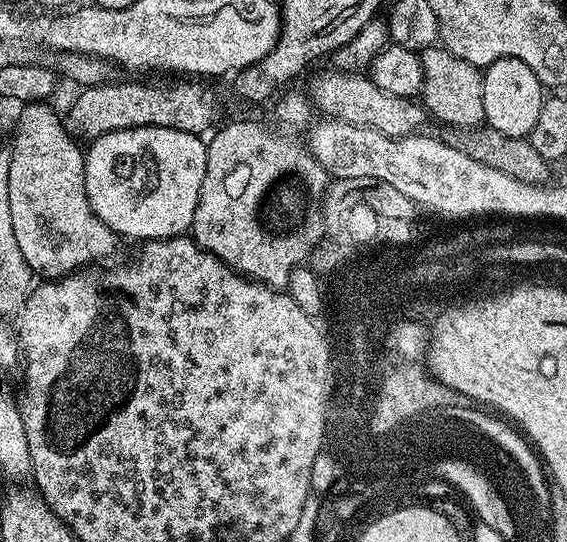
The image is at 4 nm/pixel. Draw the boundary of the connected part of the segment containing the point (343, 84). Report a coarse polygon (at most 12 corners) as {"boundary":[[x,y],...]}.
{"boundary":[[322,72],[322,115],[384,137],[415,134],[424,111],[362,73]]}

